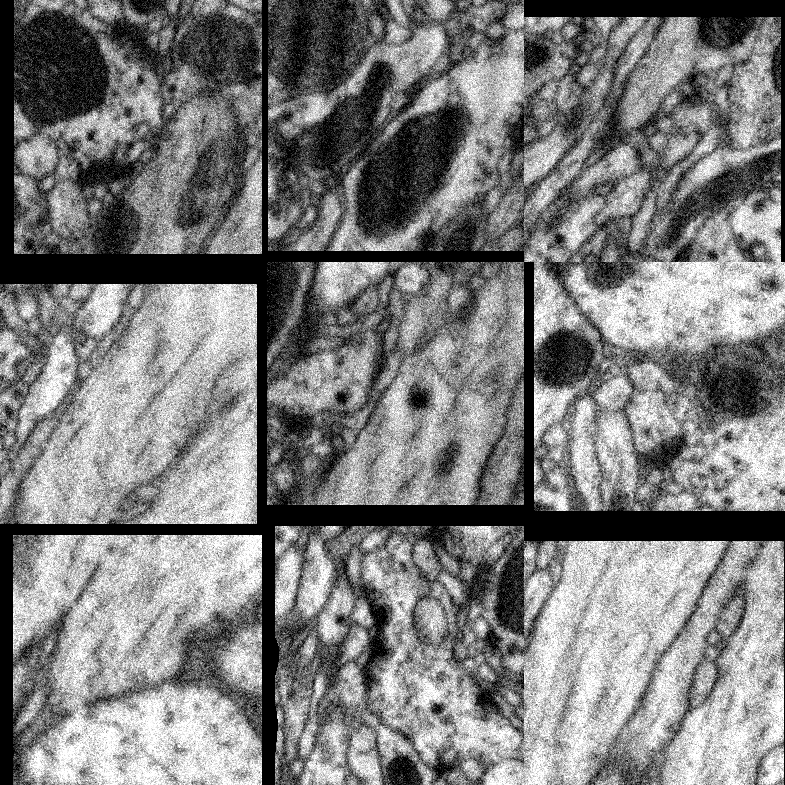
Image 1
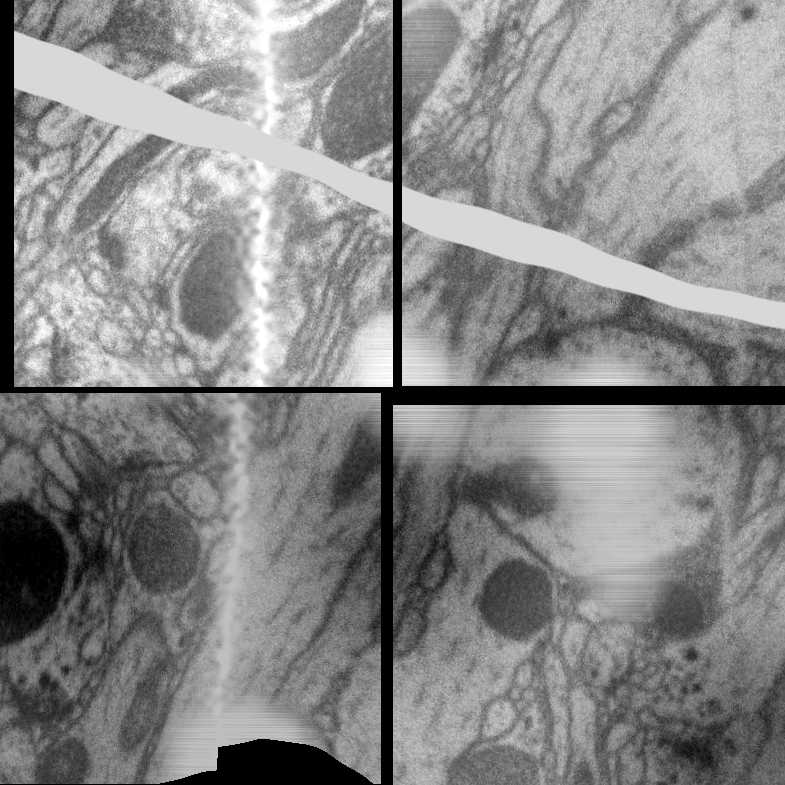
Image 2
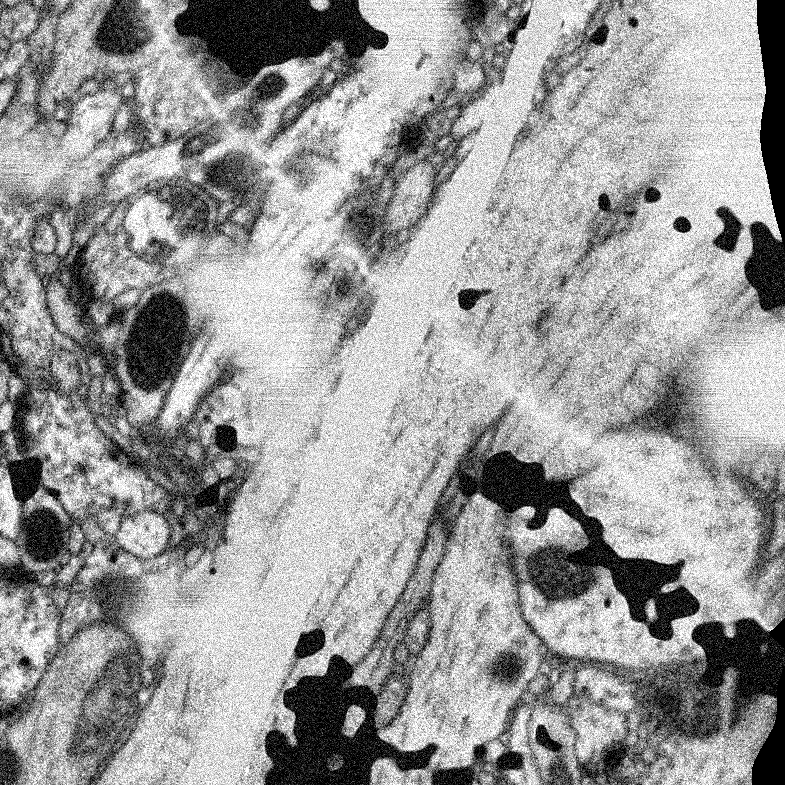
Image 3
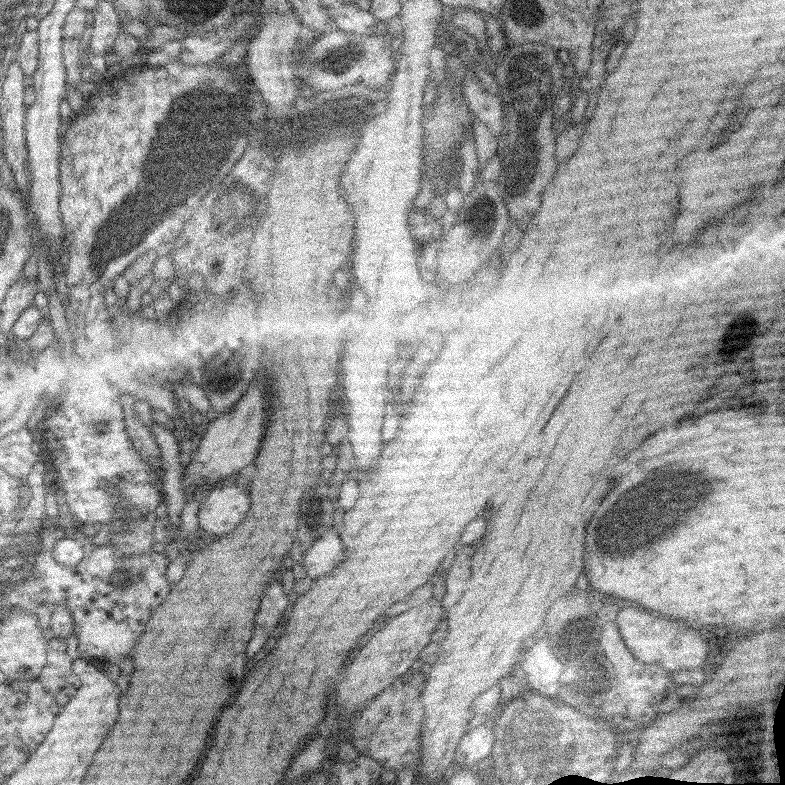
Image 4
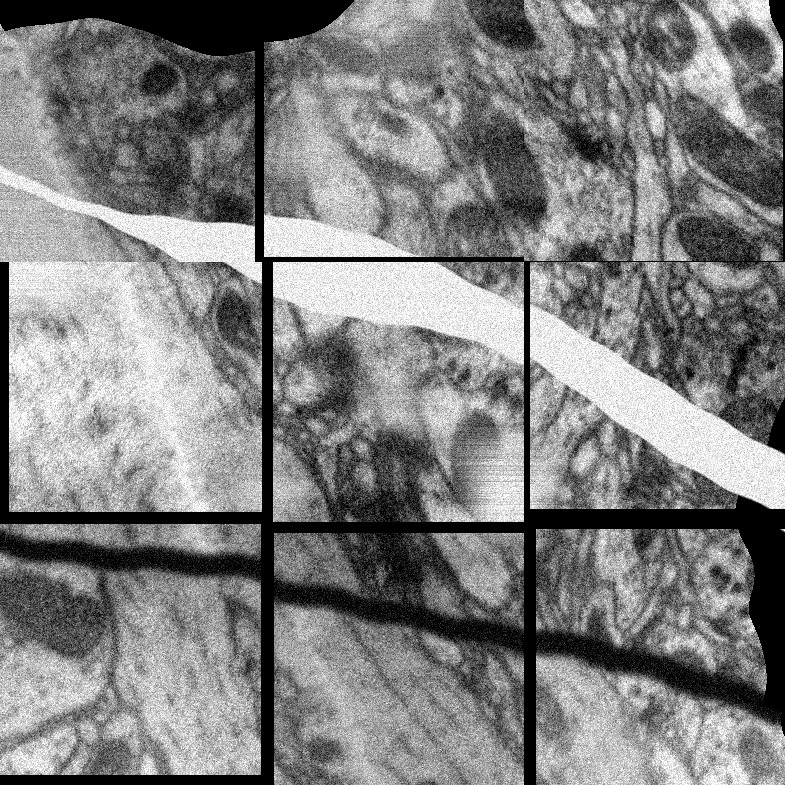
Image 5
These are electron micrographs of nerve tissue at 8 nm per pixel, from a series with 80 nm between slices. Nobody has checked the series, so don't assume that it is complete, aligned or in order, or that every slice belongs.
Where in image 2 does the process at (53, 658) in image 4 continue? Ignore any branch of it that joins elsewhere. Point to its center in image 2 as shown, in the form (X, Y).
(16, 761)

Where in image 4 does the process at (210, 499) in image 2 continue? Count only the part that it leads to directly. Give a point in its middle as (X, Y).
(226, 506)

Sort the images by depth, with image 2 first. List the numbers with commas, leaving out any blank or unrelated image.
2, 1, 3, 5, 4

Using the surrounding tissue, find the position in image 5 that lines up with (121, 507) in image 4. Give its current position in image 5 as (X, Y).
(602, 624)

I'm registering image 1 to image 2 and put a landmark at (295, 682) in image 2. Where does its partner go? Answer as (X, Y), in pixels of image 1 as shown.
(619, 768)

